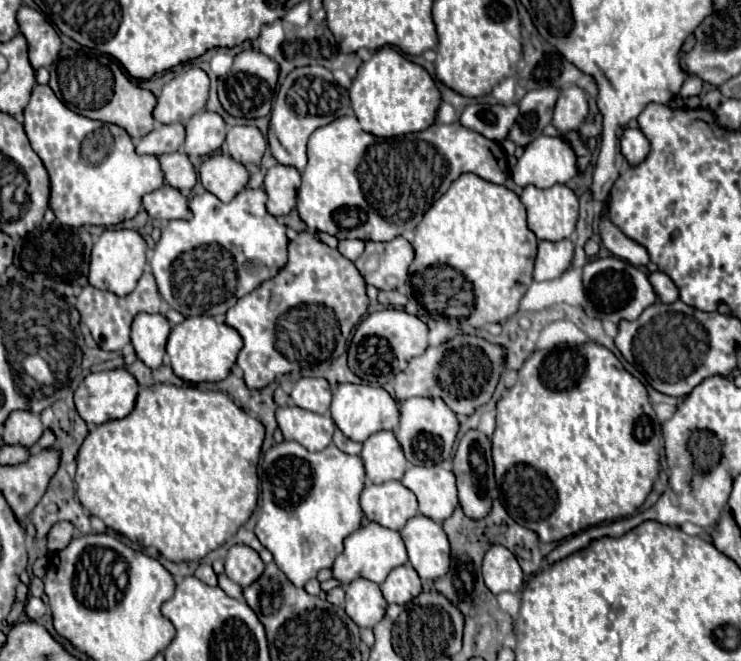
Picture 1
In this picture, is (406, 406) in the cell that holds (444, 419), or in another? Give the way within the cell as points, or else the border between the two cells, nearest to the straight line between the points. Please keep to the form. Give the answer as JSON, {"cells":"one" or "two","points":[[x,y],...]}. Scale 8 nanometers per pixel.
{"cells":"one","points":[[427,409]]}

